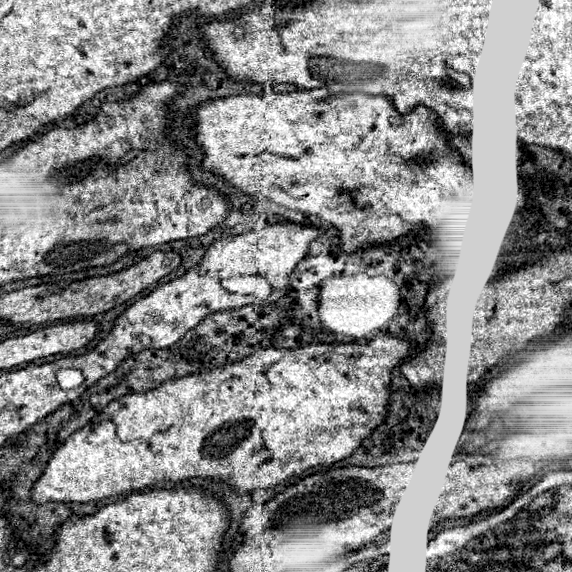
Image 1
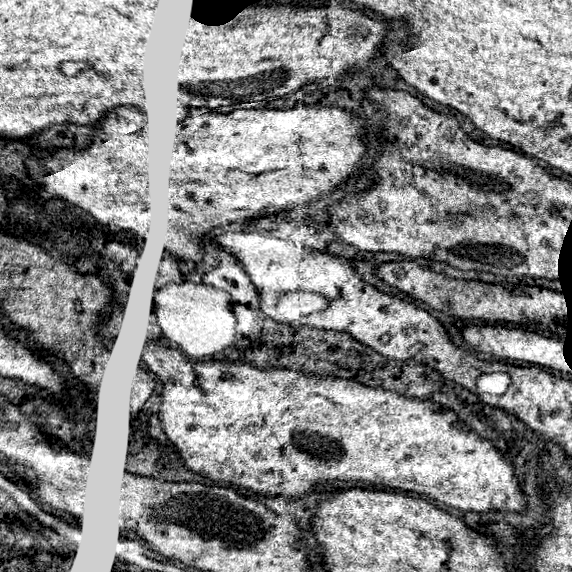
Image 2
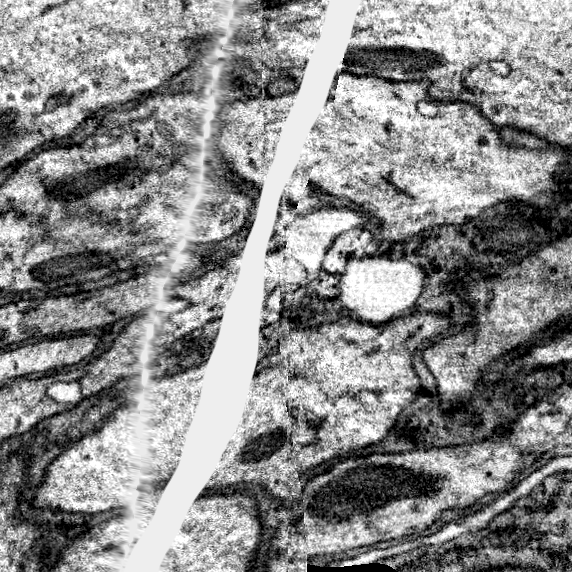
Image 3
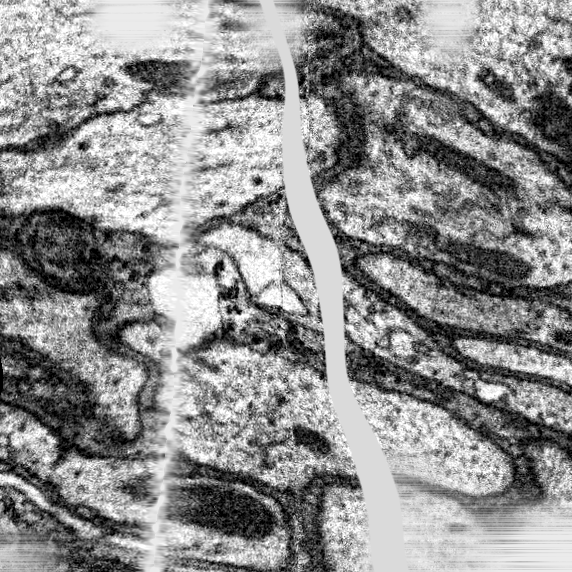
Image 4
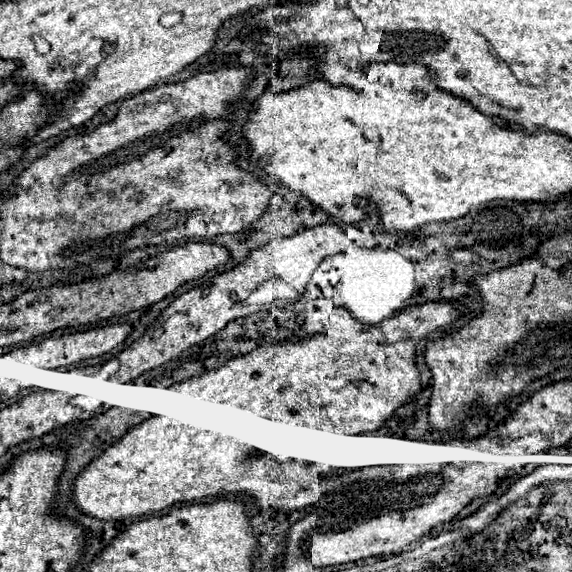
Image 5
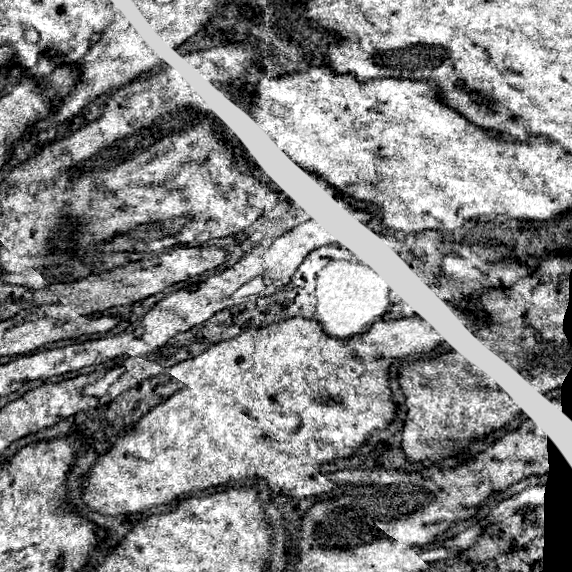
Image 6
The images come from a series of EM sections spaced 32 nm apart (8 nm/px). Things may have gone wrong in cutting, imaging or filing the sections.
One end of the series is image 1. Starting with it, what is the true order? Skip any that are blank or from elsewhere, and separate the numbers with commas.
1, 2, 3, 4, 5, 6

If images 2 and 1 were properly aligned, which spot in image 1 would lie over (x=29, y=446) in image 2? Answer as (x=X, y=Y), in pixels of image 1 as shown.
(x=521, y=450)

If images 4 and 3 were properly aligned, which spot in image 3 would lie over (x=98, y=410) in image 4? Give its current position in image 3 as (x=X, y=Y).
(x=480, y=393)

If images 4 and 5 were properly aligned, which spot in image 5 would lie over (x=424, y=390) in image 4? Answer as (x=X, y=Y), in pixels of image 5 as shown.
(x=157, y=381)

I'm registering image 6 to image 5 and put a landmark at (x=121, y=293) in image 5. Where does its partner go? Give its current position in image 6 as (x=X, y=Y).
(x=100, y=292)

